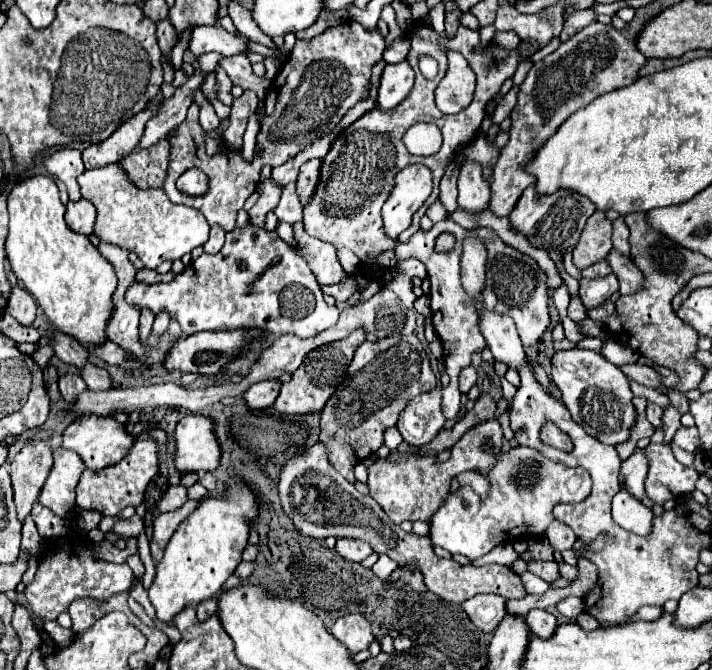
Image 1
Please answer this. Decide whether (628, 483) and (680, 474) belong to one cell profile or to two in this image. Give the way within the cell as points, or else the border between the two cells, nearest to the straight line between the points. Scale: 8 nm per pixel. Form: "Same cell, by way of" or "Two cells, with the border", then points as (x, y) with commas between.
Two cells, with the border (645, 450), (645, 452), (648, 453), (649, 460), (648, 472), (645, 476), (644, 481), (644, 489), (646, 490), (646, 496)

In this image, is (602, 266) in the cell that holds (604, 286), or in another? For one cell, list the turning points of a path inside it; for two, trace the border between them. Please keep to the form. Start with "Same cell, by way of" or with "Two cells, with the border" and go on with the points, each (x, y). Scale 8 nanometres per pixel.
Two cells, with the border (581, 276), (584, 276), (588, 279), (597, 279), (598, 277), (605, 277), (611, 275), (613, 272)

